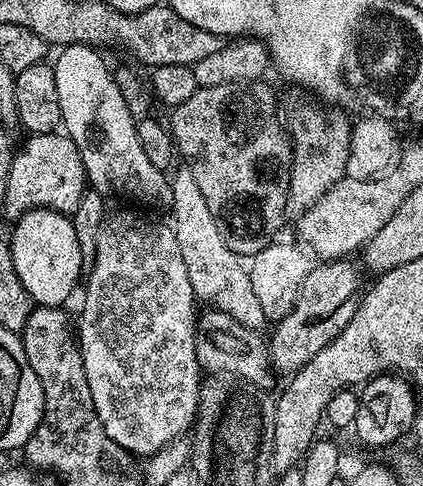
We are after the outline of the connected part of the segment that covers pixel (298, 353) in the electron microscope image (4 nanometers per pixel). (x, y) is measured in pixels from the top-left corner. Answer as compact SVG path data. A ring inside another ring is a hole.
M327 260L309 268L303 279L299 296L291 312L277 320L275 331L269 336L271 366L290 375L324 349L349 324L360 300L360 275L351 260Z

